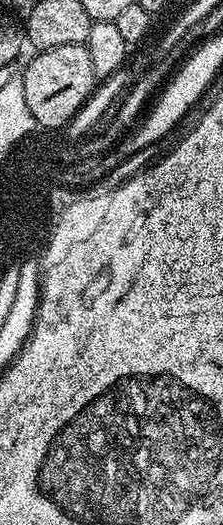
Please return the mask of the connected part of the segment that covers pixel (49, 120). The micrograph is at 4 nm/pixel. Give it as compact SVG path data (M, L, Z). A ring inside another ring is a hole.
M83 43L59 45L55 49L37 51L23 69L24 110L41 127L68 128L78 109L94 94L99 80L91 66L91 53Z

